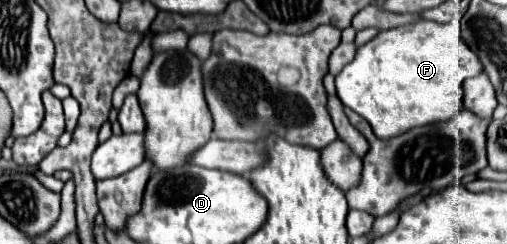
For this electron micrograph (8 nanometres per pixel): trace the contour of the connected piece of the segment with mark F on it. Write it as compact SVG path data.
M416 21L410 25L380 31L372 41L362 45L352 63L348 63L336 77L336 93L340 101L362 115L380 139L402 135L414 127L450 121L464 107L464 79L476 77L482 71L480 59L462 41L460 23Z

